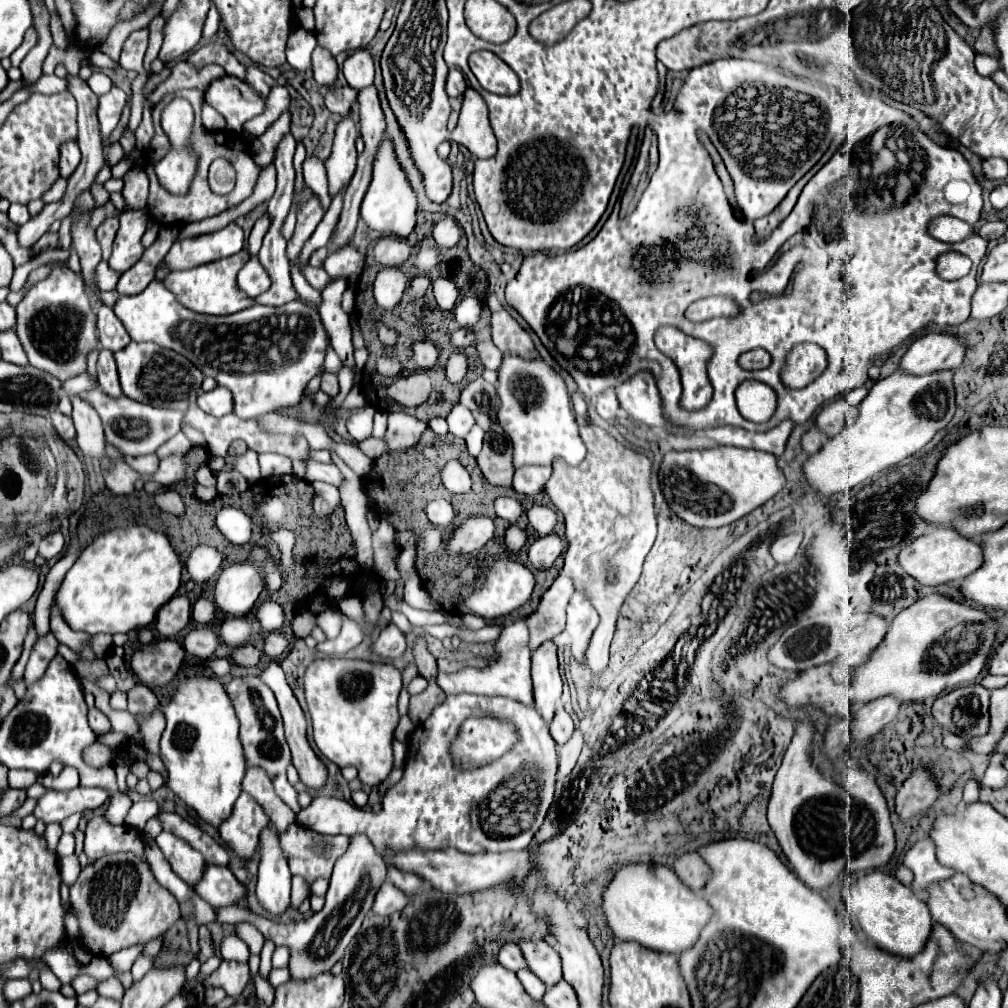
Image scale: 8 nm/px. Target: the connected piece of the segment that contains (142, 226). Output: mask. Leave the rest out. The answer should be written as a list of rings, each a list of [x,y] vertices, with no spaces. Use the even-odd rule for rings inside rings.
[[[147,209],[125,211],[120,215],[120,230],[114,240],[114,250],[108,260],[110,268],[116,272],[126,272],[140,260],[144,248],[140,246],[140,238],[146,232],[150,215]]]

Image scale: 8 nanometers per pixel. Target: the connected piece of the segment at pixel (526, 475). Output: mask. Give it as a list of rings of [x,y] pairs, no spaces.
[[[524,466],[524,468],[518,468],[516,474],[514,474],[512,488],[520,494],[534,496],[546,486],[546,482],[550,478],[550,472],[552,472],[550,466]]]

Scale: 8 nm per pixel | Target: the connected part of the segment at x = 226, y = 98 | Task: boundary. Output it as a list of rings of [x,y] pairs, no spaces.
[[[222,76],[206,90],[206,100],[226,120],[226,131],[240,134],[242,124],[262,114],[266,98],[260,96],[248,82],[234,76]]]

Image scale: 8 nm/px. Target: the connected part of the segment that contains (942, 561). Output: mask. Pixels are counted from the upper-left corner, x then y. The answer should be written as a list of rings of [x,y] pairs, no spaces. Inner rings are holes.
[[[936,526],[936,528],[930,528],[926,534],[918,536],[916,540],[912,540],[898,554],[898,560],[902,568],[910,576],[914,576],[920,584],[938,586],[946,582],[962,582],[966,576],[976,572],[976,568],[980,568],[980,564],[984,562],[984,556],[976,540],[960,536],[956,530],[952,530],[952,526]]]

